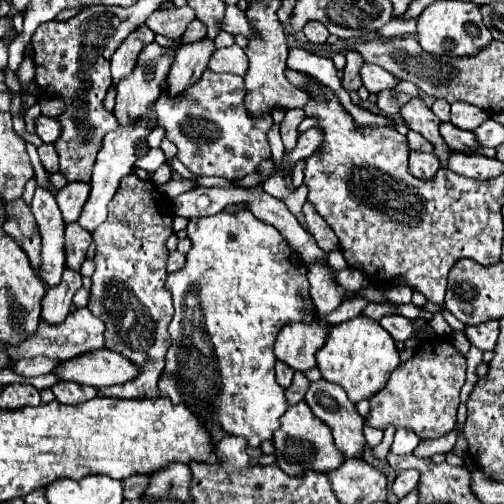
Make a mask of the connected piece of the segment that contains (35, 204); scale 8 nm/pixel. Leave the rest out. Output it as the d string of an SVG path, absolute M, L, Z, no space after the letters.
M36 186L36 194L32 200L32 212L40 226L42 234L42 280L48 282L48 286L56 286L62 278L66 254L64 254L64 218L58 210L54 194L44 188Z

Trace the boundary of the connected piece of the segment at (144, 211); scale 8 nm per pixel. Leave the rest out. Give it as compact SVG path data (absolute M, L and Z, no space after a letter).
M128 174L120 180L120 188L108 204L108 210L106 222L92 232L96 244L96 270L92 274L88 308L106 324L104 346L134 362L140 372L120 386L98 388L96 392L102 398L158 398L160 392L156 382L166 364L166 350L170 346L168 322L174 314L172 298L164 286L168 276L166 242L174 234L172 206L150 180Z

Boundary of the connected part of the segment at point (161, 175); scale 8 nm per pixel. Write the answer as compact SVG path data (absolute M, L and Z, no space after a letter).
M162 164L162 166L152 174L152 182L154 182L156 186L164 186L170 178L172 178L172 170L170 170L168 164Z

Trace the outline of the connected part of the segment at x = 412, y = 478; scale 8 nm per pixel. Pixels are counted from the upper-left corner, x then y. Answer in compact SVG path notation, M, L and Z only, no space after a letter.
M404 470L396 476L394 480L394 486L392 486L392 492L398 496L398 498L404 498L408 492L412 492L418 484L418 478L420 478L420 472L418 470Z

